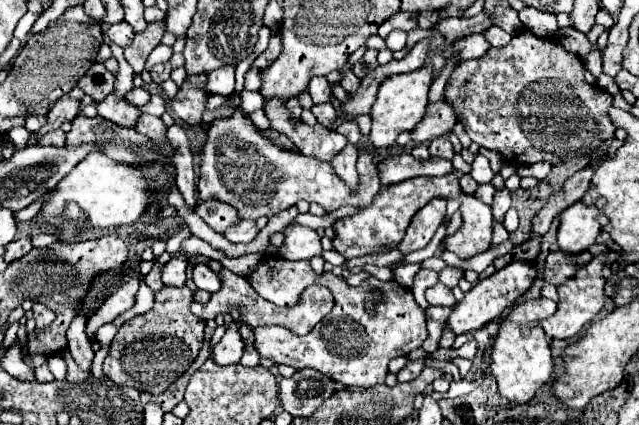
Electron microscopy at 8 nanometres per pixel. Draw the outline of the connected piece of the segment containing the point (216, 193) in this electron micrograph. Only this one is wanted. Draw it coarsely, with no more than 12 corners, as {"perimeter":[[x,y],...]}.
{"perimeter":[[232,96],[200,150],[198,194],[240,218],[298,200],[368,206],[376,156],[360,148],[356,190],[330,162],[278,148]]}

